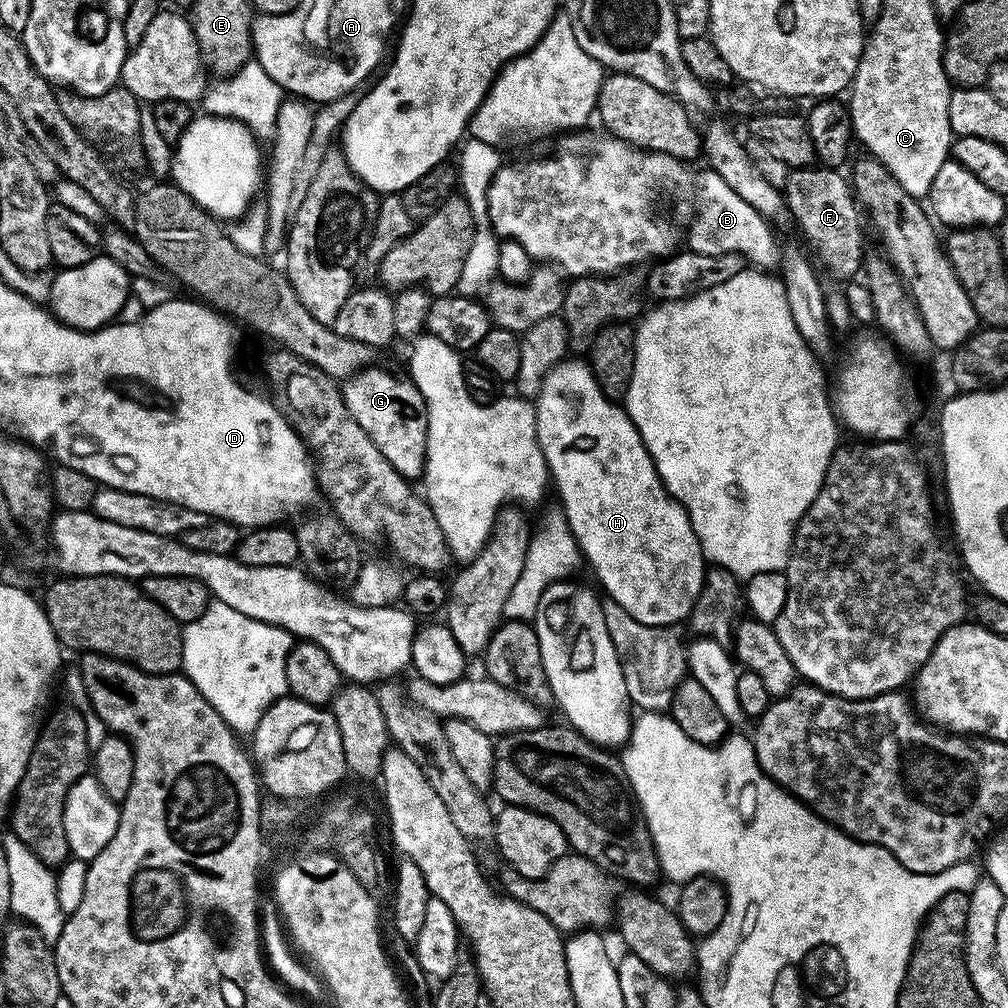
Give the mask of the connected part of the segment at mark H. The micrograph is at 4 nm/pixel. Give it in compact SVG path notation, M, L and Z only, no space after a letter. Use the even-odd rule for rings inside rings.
M570 360L560 361L552 368L550 374L543 380L542 390L536 397L535 403L538 442L544 455L544 461L548 464L554 492L556 488L557 494L560 495L559 507L563 509L568 528L580 548L580 555L583 556L587 566L589 564L592 567L592 572L600 579L601 586L608 591L606 593L607 599L618 602L618 606L622 606L622 610L626 610L626 614L638 618L638 622L642 622L646 626L658 626L659 628L676 626L679 620L681 623L687 621L688 617L691 616L692 607L696 605L696 600L699 598L704 585L706 561L700 539L698 534L694 534L694 526L690 522L684 507L669 494L666 486L661 482L658 470L654 466L642 438L638 434L634 422L628 417L627 412L619 403L612 401L605 395L596 380L596 376L593 375L591 367L585 361L582 363L578 360Z

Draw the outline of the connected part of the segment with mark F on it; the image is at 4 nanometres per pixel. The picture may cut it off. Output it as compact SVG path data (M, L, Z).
M823 166L798 168L789 171L788 181L782 189L787 211L792 212L802 235L816 251L819 267L829 272L836 280L848 282L861 271L866 259L864 253L864 228L860 225L858 201L849 177L840 170Z

